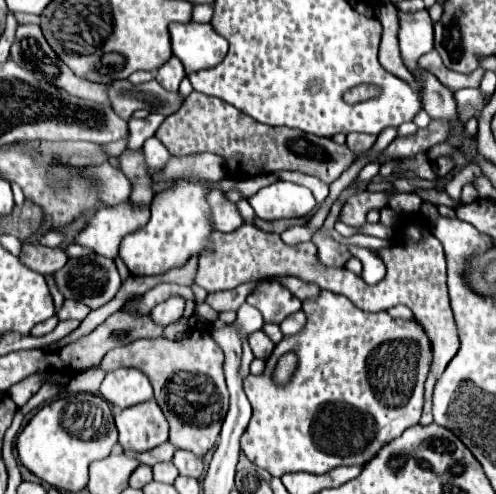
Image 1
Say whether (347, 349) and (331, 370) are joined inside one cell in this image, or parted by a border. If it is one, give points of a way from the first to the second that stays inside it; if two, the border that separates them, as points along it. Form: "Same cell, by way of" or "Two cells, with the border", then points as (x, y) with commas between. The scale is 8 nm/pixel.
Same cell, by way of (328, 370)

